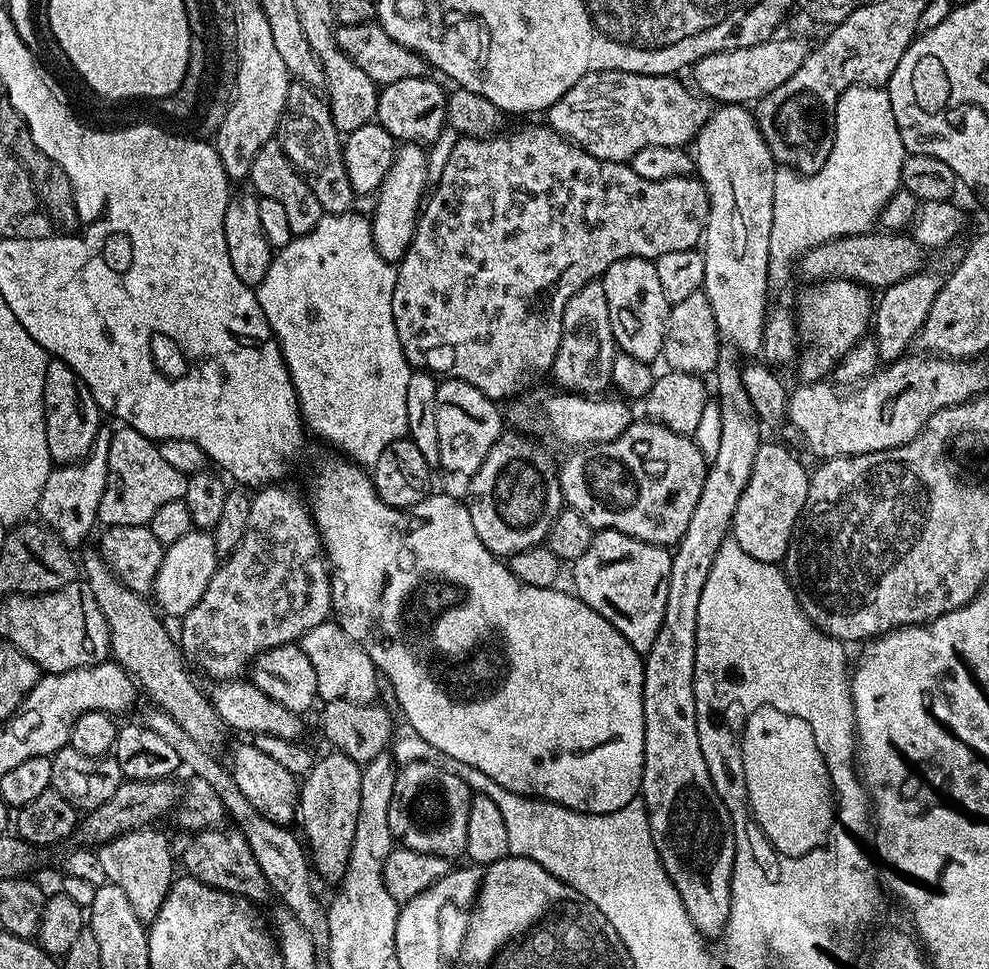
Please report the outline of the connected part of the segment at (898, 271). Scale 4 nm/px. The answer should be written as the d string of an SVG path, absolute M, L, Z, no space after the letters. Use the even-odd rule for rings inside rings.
M869 230L857 236L840 236L822 246L808 249L798 261L798 272L799 275L801 272L804 276L812 276L808 278L843 278L854 280L872 290L883 290L921 271L925 267L924 256L926 250L911 235Z

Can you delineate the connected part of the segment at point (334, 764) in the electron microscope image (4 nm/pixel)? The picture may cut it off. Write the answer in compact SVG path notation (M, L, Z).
M335 750L329 753L329 756L321 755L316 765L303 777L298 820L304 823L302 836L310 849L310 864L315 875L320 875L324 880L340 882L347 870L351 843L354 842L355 827L358 825L362 768L346 754Z

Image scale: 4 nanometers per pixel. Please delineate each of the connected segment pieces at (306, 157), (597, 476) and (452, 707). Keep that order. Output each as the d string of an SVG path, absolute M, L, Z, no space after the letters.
M289 83L278 139L294 170L314 190L314 198L318 198L324 213L333 216L353 207L354 193L343 162L342 136L334 126L327 99L317 89L309 84Z
M633 422L621 436L605 444L594 444L576 450L568 460L566 476L566 504L582 518L586 518L593 530L613 528L627 536L638 538L647 544L675 546L686 534L694 506L702 494L706 457L692 436L683 436L664 424Z
M339 458L340 460L324 460L316 468L316 473L312 476L312 496L310 495L310 507L312 509L312 521L316 523L316 529L320 531L320 535L324 542L324 551L329 569L332 574L332 606L334 609L335 619L342 626L342 630L346 630L346 634L350 634L350 638L354 638L354 642L358 642L358 646L362 646L362 650L366 650L366 654L370 654L370 658L374 662L377 673L385 681L386 679L392 683L392 692L396 695L396 700L400 703L400 708L404 711L404 716L408 719L408 724L429 744L432 748L437 748L444 756L456 760L457 765L469 764L478 770L482 770L482 774L490 774L490 778L494 778L494 782L498 782L502 786L506 786L506 790L511 792L521 792L523 796L531 796L541 800L549 800L551 804L560 804L563 808L569 808L575 812L587 812L589 816L601 816L607 812L618 810L622 806L626 806L630 801L640 796L640 783L642 782L642 770L644 769L644 751L646 750L646 718L644 717L644 656L634 650L634 646L630 646L630 642L626 642L626 638L614 627L610 622L606 622L606 618L602 618L602 614L598 614L590 606L586 606L586 602L582 602L579 596L571 591L560 592L559 587L543 588L542 586L530 586L526 582L522 582L517 576L511 572L507 563L503 559L497 557L495 552L491 552L484 543L482 538L478 538L478 534L474 530L474 522L470 522L470 514L468 513L467 503L455 500L452 496L436 496L430 494L422 502L418 502L409 508L395 508L390 506L376 492L376 487L372 485L372 477L361 465L353 462L348 458Z

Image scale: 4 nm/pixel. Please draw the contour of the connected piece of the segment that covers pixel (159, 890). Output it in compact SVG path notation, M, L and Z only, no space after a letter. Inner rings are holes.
M155 827L137 828L135 832L127 832L107 840L105 844L95 849L98 862L102 862L104 879L109 884L118 886L122 894L126 894L131 909L140 920L150 922L166 902L166 894L172 889L174 873L172 863L174 857L170 847L169 837L155 832Z

